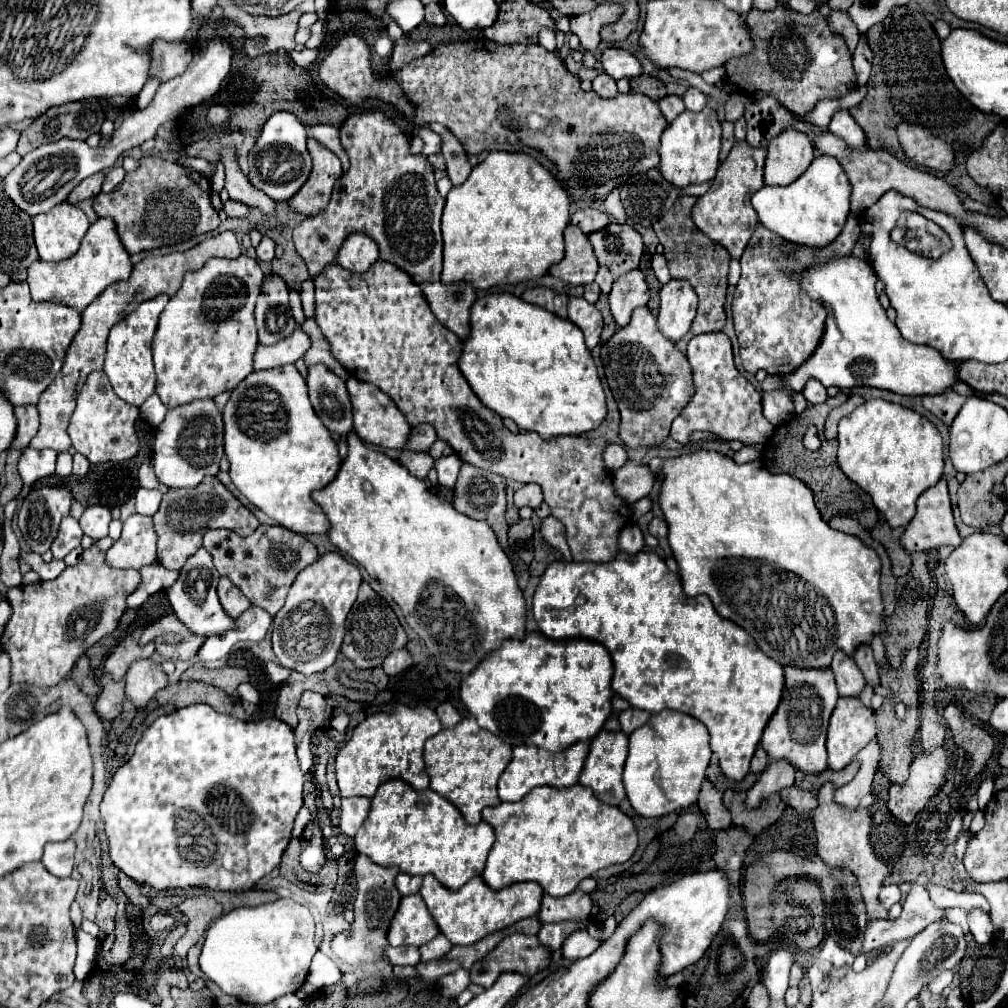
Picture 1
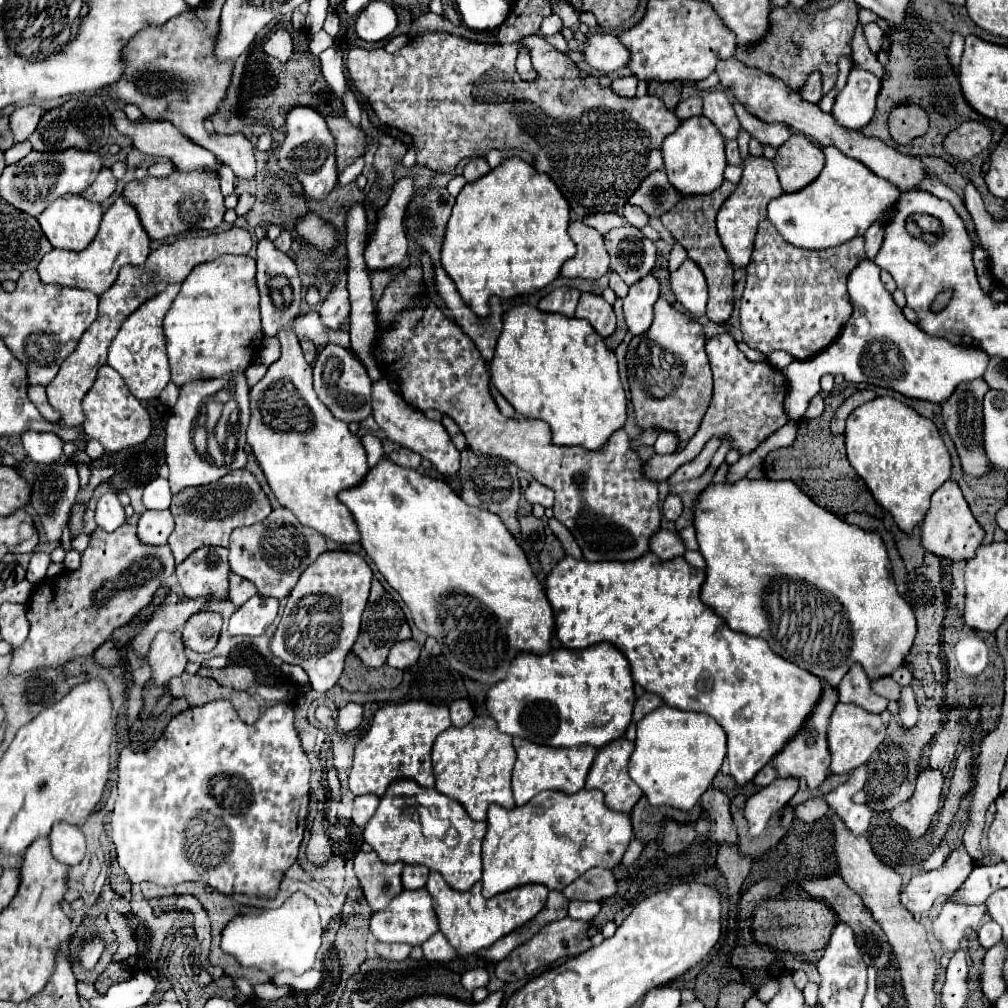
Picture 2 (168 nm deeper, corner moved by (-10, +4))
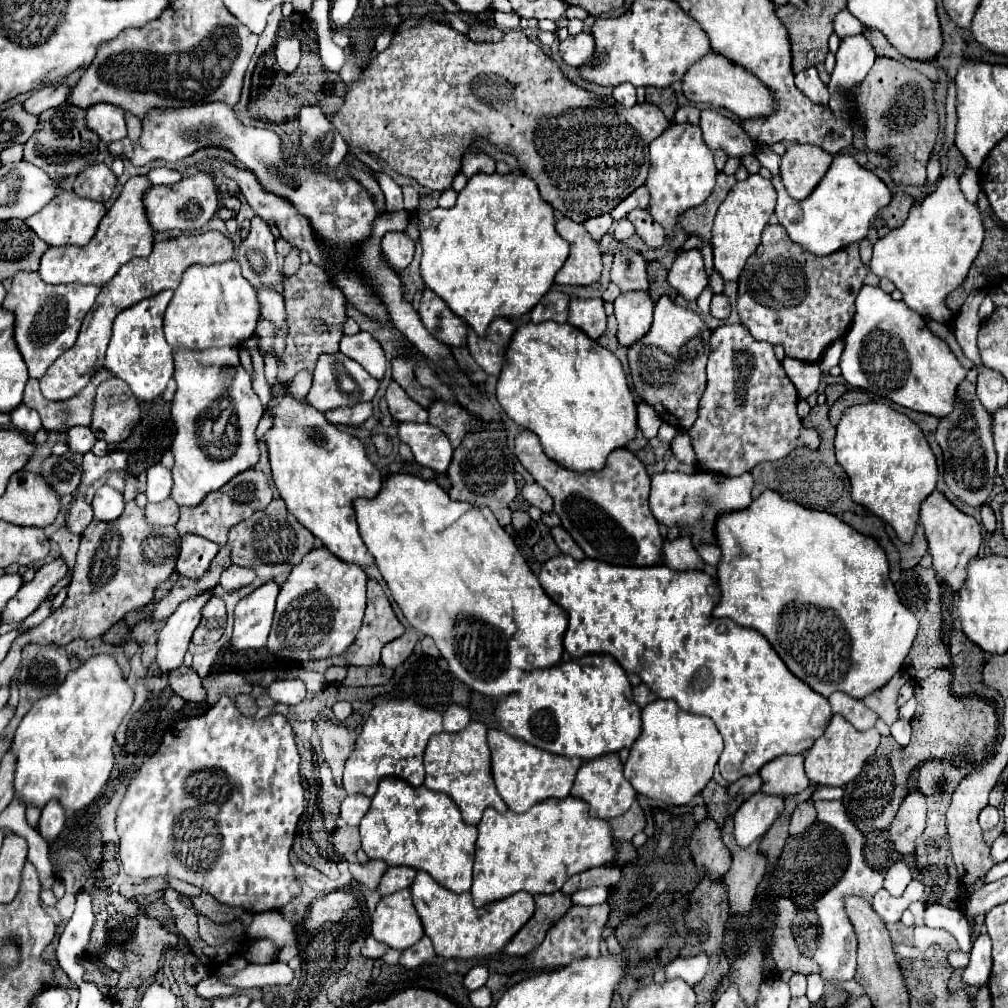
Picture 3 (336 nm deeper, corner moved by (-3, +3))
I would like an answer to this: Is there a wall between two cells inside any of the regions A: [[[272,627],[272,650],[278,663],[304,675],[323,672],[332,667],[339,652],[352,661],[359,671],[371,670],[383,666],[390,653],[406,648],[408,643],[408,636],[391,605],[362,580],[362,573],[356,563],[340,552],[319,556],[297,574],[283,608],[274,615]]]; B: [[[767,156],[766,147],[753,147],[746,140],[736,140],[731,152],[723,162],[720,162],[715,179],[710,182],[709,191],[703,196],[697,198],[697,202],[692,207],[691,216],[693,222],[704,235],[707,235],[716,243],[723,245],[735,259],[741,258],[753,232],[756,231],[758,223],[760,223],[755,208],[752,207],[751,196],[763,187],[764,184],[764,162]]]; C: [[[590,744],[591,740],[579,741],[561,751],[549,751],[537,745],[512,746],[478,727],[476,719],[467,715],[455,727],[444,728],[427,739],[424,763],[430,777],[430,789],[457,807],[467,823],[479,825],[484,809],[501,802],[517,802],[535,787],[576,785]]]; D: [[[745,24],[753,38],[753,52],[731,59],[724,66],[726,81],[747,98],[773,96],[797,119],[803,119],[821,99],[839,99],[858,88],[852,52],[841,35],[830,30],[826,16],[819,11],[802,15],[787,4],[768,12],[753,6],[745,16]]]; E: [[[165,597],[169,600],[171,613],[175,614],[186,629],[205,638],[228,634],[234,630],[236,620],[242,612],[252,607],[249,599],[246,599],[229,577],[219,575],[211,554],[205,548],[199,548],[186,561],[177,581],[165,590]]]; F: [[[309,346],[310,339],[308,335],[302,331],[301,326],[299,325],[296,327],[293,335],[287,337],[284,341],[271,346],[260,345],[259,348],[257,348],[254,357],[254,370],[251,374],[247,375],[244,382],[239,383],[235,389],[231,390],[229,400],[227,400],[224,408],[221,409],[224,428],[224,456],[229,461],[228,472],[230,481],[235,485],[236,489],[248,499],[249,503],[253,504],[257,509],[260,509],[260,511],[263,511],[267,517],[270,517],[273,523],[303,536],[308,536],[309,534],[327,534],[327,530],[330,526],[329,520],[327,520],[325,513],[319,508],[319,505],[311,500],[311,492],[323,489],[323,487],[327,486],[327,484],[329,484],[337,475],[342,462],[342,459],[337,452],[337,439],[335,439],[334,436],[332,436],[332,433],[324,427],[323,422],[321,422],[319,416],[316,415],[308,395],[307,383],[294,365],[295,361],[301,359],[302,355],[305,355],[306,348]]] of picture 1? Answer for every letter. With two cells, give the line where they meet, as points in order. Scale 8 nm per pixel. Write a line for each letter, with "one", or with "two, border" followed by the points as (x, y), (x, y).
A: two, border (363, 581), (344, 622), (340, 651)
B: one
C: two, border (513, 746), (511, 758), (497, 779), (497, 796), (502, 801)
D: one
E: two, border (220, 576), (215, 589), (216, 595), (220, 606), (235, 620)
F: two, border (293, 364), (273, 368), (254, 370)

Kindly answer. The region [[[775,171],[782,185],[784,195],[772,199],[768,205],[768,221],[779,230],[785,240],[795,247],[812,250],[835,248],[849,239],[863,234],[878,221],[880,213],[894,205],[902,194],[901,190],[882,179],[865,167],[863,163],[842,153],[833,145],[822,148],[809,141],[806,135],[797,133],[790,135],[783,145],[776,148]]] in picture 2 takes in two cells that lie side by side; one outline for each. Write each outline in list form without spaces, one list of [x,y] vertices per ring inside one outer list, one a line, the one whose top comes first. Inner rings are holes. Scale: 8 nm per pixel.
[[[790,135],[776,148],[773,164],[784,193],[795,193],[813,183],[825,168],[825,154],[806,135]]]
[[[833,145],[823,148],[825,168],[807,187],[795,193],[784,193],[768,205],[768,221],[785,240],[795,247],[812,250],[835,248],[863,234],[878,221],[880,213],[894,205],[901,190],[865,167],[863,163],[842,153]]]

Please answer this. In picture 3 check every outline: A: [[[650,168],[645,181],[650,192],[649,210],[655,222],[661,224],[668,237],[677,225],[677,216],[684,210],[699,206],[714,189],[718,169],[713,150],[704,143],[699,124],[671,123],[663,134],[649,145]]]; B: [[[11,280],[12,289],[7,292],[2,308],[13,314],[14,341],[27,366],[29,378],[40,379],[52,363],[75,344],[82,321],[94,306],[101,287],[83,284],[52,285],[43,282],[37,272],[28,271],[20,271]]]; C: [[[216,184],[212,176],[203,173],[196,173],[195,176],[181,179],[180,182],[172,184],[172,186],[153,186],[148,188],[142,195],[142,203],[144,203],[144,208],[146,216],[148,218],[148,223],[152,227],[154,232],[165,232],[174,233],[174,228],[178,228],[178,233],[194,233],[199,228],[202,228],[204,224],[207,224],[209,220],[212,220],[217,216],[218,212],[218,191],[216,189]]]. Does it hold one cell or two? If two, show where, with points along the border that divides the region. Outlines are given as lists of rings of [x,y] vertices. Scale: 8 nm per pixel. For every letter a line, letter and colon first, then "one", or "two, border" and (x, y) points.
A: one
B: one
C: one

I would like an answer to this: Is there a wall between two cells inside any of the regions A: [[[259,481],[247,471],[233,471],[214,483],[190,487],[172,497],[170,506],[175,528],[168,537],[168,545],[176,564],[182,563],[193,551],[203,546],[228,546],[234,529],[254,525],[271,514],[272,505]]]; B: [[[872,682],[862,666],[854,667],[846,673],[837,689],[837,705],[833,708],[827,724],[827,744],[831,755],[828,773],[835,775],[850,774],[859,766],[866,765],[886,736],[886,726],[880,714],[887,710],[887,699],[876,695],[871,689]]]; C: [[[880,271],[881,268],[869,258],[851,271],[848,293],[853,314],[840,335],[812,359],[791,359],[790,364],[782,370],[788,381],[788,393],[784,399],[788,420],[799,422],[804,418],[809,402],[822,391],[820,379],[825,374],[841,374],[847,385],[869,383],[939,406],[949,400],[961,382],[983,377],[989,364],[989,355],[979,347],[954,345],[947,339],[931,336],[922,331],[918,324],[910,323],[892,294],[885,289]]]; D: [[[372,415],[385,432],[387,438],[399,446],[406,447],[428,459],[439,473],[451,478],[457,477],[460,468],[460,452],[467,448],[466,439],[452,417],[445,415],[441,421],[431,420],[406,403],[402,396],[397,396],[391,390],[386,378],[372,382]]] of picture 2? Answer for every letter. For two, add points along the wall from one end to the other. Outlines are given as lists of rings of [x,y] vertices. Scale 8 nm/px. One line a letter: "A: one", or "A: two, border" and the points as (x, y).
A: one
B: two, border (839, 702), (851, 703), (869, 713), (879, 714)
C: one
D: two, border (440, 421), (449, 437), (459, 452)

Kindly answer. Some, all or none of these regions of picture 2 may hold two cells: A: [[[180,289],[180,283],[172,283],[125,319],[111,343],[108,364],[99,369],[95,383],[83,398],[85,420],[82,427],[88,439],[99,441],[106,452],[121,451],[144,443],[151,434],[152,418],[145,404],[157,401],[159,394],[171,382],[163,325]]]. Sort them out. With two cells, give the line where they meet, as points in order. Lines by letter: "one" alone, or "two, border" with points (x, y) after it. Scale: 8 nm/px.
A: two, border (107, 364), (122, 378), (128, 390), (139, 401), (145, 403)

